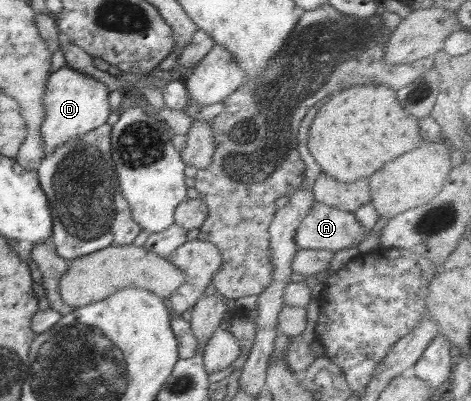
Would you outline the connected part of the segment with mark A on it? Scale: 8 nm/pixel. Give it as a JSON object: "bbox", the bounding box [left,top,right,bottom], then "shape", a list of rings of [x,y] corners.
{"bbox":[294,201,370,252],"shape":[[[315,201],[313,210],[309,210],[309,214],[299,224],[294,237],[296,245],[299,245],[301,249],[337,252],[337,250],[357,247],[369,236],[369,233],[370,230],[366,230],[363,225],[359,224],[359,220],[355,219],[355,214]]]}

